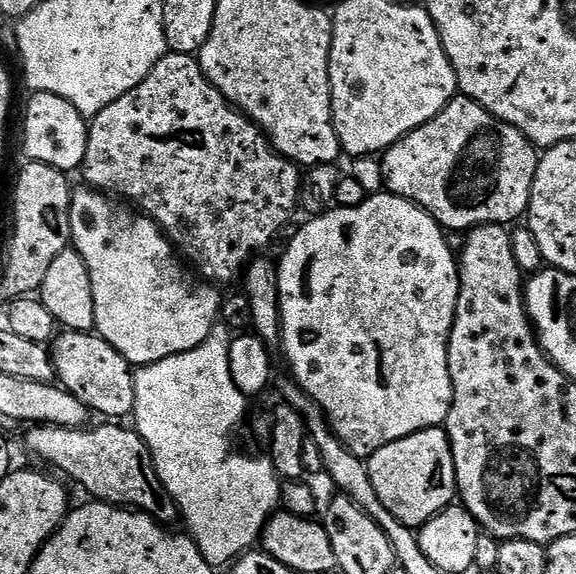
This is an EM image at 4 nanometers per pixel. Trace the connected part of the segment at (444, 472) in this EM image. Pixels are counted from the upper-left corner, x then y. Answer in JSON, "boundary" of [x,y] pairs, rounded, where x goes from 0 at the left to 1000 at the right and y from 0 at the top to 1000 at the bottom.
{"boundary":[[[773,746],[738,747],[660,779],[639,798],[639,815],[660,876],[703,915],[729,918],[790,871],[792,814]]]}

